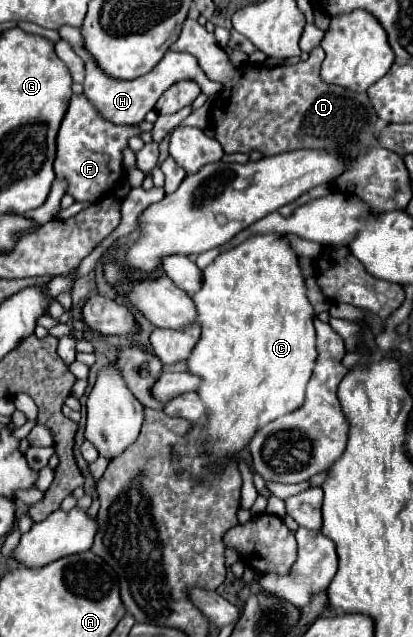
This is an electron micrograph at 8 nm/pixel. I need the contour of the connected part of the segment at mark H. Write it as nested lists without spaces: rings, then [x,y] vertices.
[[[64,25],[58,29],[60,33],[60,39],[70,43],[72,49],[76,51],[78,57],[82,57],[84,61],[84,67],[86,67],[86,87],[84,87],[84,93],[86,97],[94,103],[94,107],[102,113],[102,117],[106,117],[108,121],[116,123],[116,125],[138,125],[140,121],[144,121],[146,113],[154,109],[156,101],[160,99],[160,95],[172,87],[176,81],[182,81],[182,79],[190,79],[190,81],[196,81],[202,89],[204,95],[208,97],[216,97],[220,91],[222,91],[222,85],[210,81],[204,71],[198,67],[198,61],[196,57],[190,57],[190,53],[178,53],[178,51],[168,51],[160,65],[156,65],[150,73],[142,75],[142,77],[136,77],[136,79],[130,79],[130,81],[120,81],[116,77],[110,77],[106,75],[98,63],[94,61],[94,57],[84,49],[84,41],[82,41],[82,33],[78,27],[70,27],[70,25]]]

